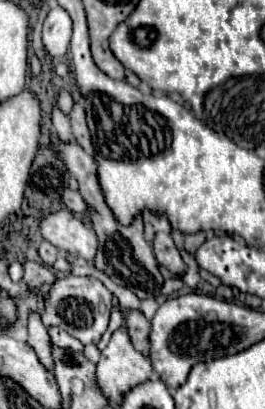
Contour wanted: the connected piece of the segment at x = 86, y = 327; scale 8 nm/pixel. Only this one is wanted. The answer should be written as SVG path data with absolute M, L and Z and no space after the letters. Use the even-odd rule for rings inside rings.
M66 275L60 277L52 287L50 287L50 297L42 303L42 321L46 327L50 325L58 325L64 331L68 331L72 337L76 337L78 341L86 343L98 343L108 327L108 319L110 319L110 303L112 293L102 285L102 281L94 279L94 277L74 277L74 275Z

